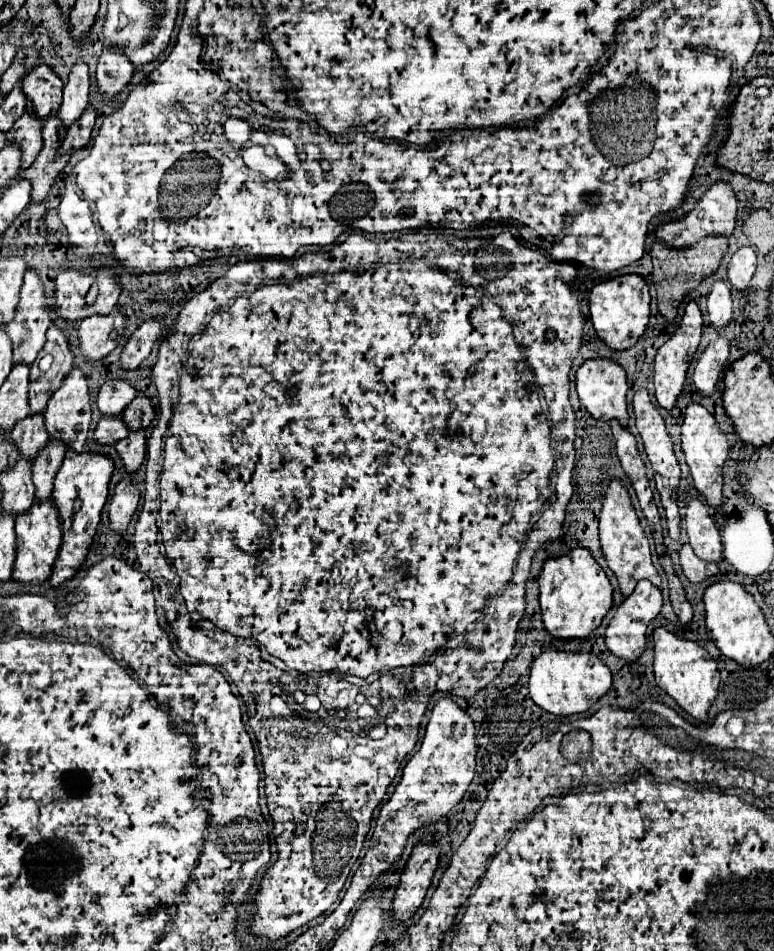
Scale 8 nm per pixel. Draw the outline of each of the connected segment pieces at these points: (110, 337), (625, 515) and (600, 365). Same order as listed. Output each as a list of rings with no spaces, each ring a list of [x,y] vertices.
[[[113,309],[107,317],[89,317],[87,321],[81,321],[79,331],[79,351],[89,361],[101,361],[105,359],[119,343],[125,329],[125,317]]]
[[[617,479],[611,481],[607,495],[603,499],[603,509],[601,509],[601,519],[599,519],[599,535],[601,535],[603,557],[607,561],[607,567],[615,573],[623,597],[629,597],[641,579],[647,579],[655,587],[661,587],[661,579],[657,575],[657,569],[651,563],[649,541],[643,533],[643,527],[639,525],[639,517],[631,505],[629,493],[625,491],[625,487]]]
[[[589,359],[577,371],[579,401],[593,415],[593,419],[601,419],[601,421],[617,419],[621,423],[621,427],[627,427],[627,421],[629,421],[627,389],[629,389],[629,385],[627,385],[623,367],[617,363],[611,363],[611,359]]]

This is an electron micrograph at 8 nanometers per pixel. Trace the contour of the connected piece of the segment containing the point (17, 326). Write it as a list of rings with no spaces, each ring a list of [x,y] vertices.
[[[29,269],[25,273],[25,281],[21,287],[21,299],[19,299],[19,307],[15,313],[15,319],[11,321],[11,325],[7,325],[7,335],[11,339],[13,345],[13,363],[15,365],[31,365],[37,357],[37,353],[43,349],[45,345],[45,333],[51,325],[49,319],[49,305],[47,305],[47,297],[41,285],[41,279],[37,277],[37,273],[33,269]]]

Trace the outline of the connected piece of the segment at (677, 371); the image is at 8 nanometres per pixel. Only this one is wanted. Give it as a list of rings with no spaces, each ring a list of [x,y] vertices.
[[[691,301],[685,309],[681,325],[671,335],[671,339],[659,349],[659,353],[655,357],[655,397],[657,397],[657,403],[667,411],[671,411],[677,405],[677,397],[683,391],[689,363],[691,363],[691,359],[699,347],[699,341],[701,341],[701,331],[703,331],[703,317],[701,317],[697,303]]]

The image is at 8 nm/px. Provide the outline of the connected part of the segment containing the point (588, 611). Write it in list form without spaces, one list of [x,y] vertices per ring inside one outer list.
[[[583,547],[573,549],[565,557],[547,559],[539,575],[539,603],[545,629],[555,639],[585,639],[601,625],[611,609],[611,585],[605,571],[597,565],[591,553]]]

